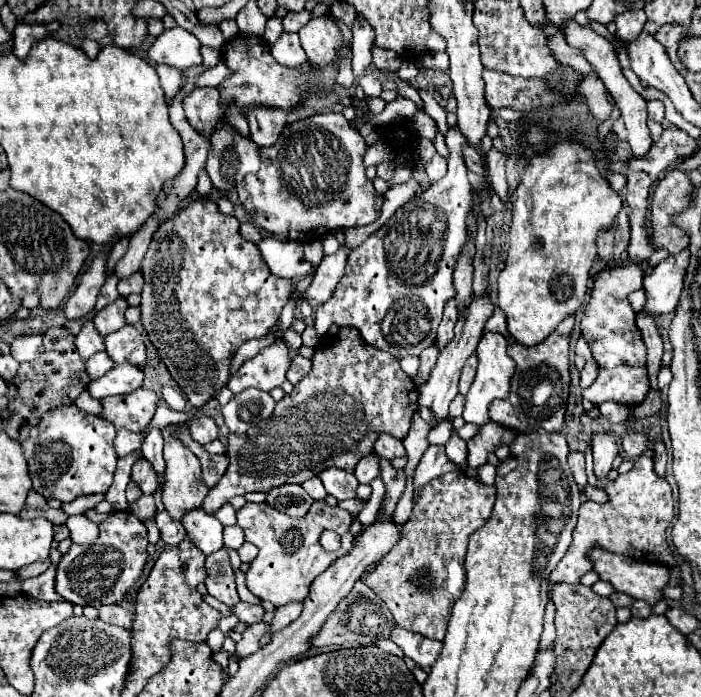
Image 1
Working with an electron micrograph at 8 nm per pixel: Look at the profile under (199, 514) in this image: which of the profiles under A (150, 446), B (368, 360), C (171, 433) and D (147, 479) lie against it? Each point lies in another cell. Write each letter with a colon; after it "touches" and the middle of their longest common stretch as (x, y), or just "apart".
A: apart
B: touches (205, 511)
C: touches (189, 509)
D: apart

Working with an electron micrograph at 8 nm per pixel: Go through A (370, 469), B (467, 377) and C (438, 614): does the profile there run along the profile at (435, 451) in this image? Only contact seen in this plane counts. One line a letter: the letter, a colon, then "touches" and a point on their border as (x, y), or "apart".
A: apart
B: apart
C: touches (435, 477)

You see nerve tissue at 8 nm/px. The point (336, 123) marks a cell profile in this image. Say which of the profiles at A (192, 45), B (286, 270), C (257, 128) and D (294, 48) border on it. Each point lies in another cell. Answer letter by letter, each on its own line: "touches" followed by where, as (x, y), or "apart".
A: apart
B: touches (284, 239)
C: touches (276, 140)
D: apart

